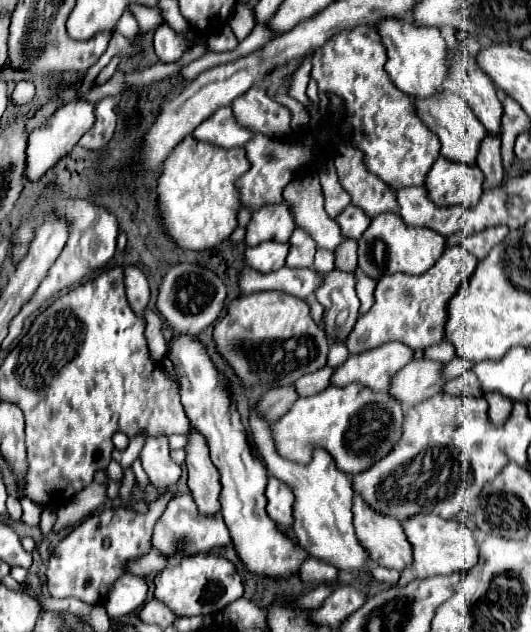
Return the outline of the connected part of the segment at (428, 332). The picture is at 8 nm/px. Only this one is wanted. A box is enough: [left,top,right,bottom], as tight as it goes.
[347,246,477,354]

